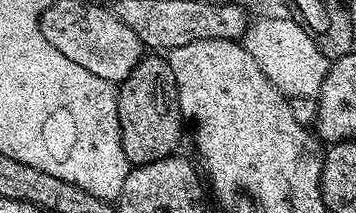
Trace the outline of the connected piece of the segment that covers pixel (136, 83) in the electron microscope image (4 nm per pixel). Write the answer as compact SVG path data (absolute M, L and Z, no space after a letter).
M159 53L144 54L133 71L118 84L117 90L121 149L125 149L128 164L140 167L176 154L183 135L185 139L185 120L179 108L177 81L166 58Z

